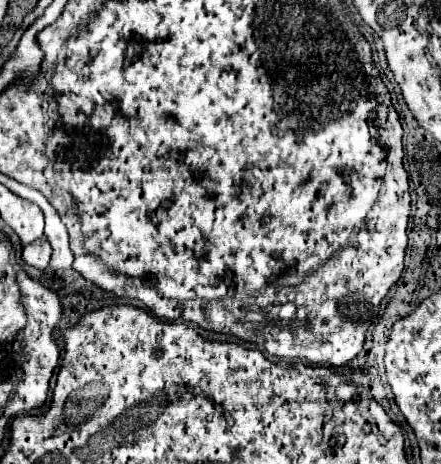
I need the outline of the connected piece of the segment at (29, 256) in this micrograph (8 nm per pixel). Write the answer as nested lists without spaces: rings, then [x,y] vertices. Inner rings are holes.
[[[45,237],[33,241],[23,249],[23,261],[35,269],[45,269],[51,259],[51,245]]]

